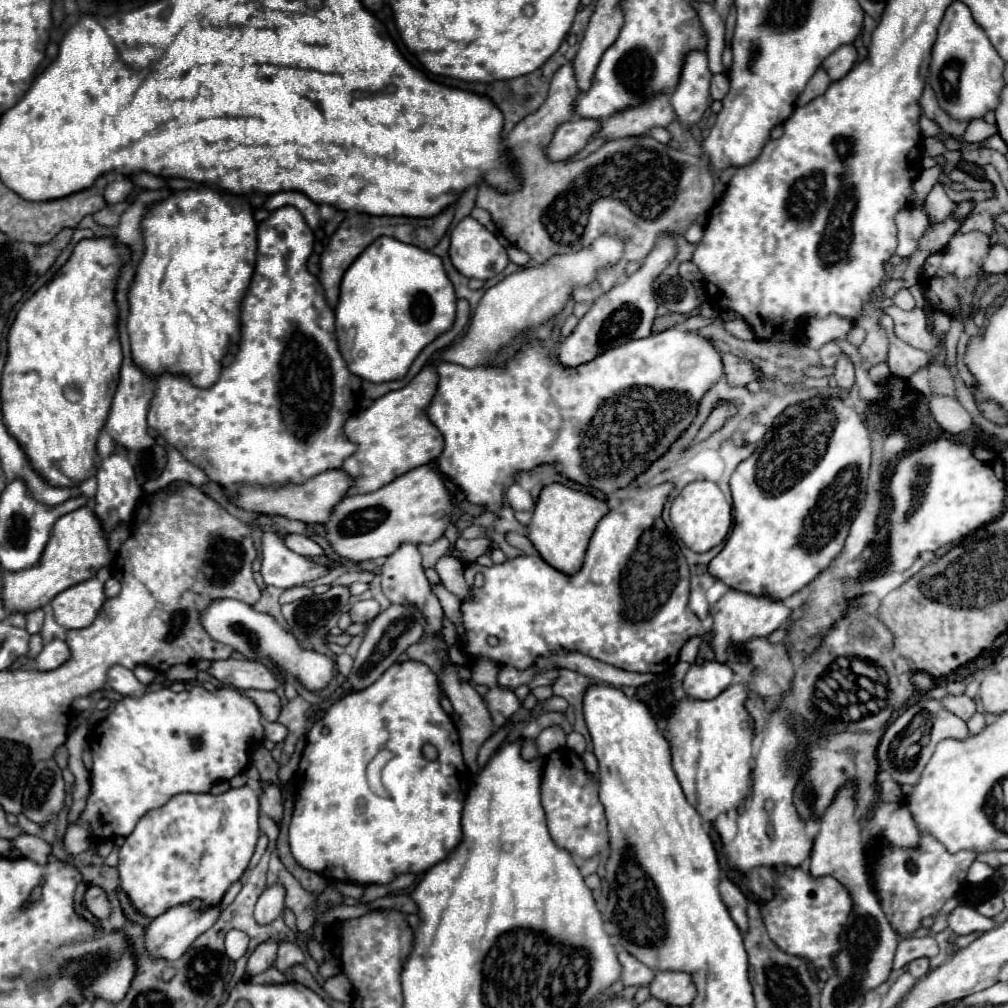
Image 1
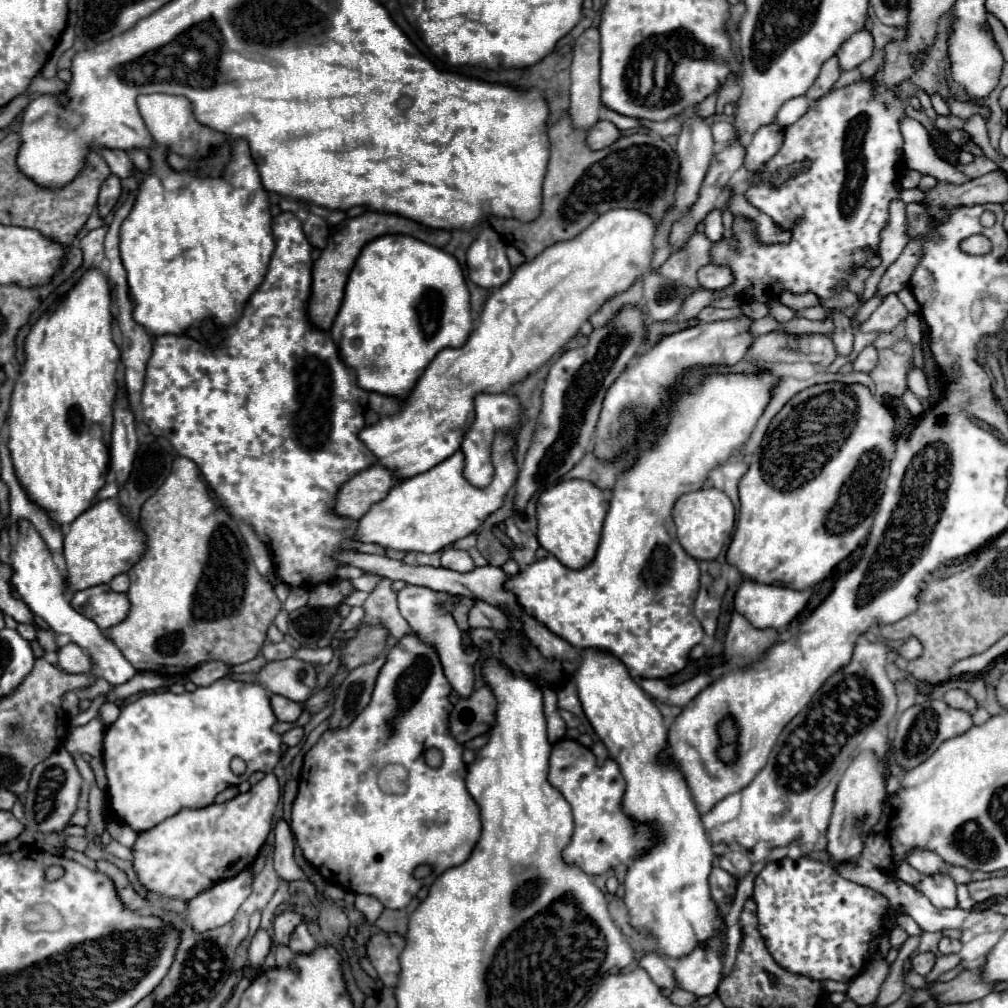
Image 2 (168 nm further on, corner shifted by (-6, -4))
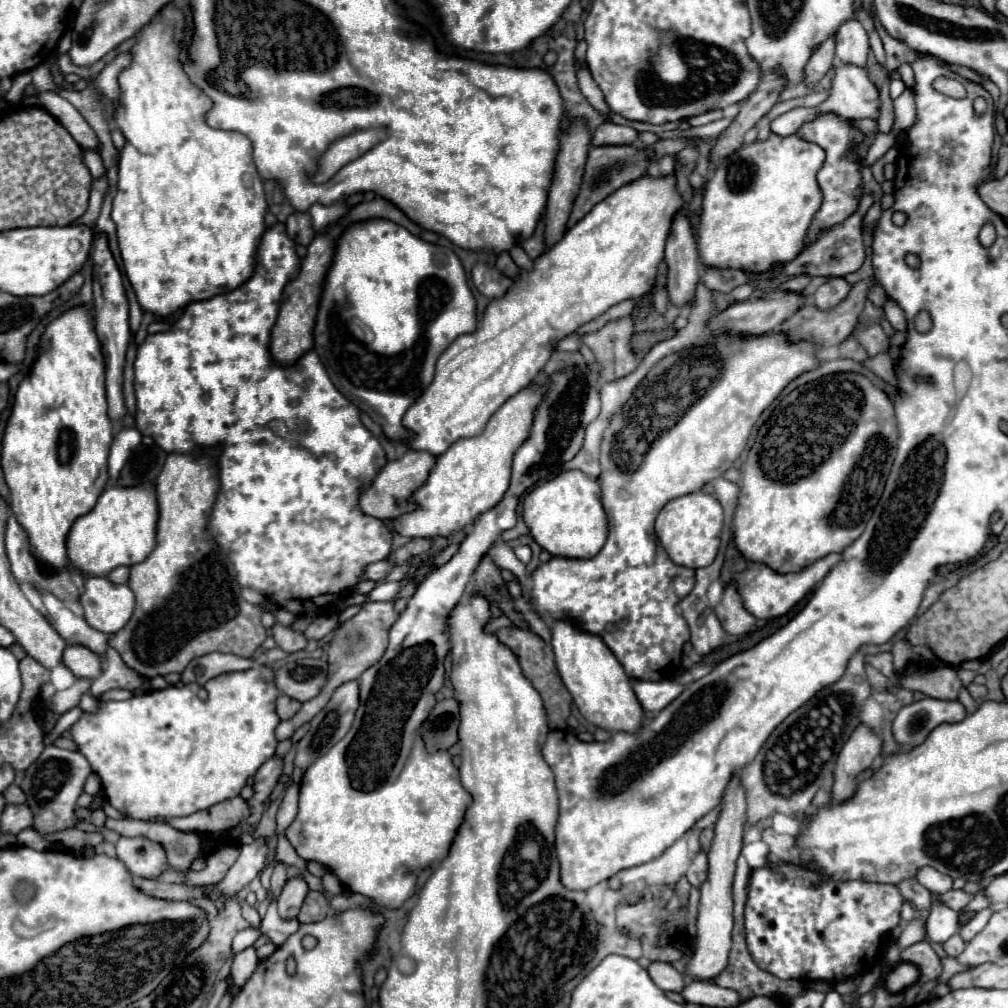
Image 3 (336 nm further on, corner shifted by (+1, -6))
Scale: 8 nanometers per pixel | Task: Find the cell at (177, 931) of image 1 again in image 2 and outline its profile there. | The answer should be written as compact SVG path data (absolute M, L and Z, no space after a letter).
M253 864L241 870L237 876L225 878L209 890L195 896L185 912L187 922L191 922L193 930L197 932L205 932L209 928L227 924L251 894L251 884Z

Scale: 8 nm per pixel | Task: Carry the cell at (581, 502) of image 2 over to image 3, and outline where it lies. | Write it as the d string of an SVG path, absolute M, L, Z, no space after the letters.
M580 470L560 472L556 478L536 486L524 498L524 522L532 538L552 556L588 560L598 554L608 536L606 514L600 502L600 486Z

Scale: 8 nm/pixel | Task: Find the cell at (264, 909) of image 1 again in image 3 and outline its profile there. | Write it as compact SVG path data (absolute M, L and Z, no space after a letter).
M250 946L242 952L238 952L234 956L234 964L232 964L232 980L236 986L244 986L246 980L252 976L252 972L258 966L258 956L256 956L256 948Z

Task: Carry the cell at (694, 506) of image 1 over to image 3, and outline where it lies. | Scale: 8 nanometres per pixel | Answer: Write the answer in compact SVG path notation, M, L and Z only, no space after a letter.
M692 492L680 498L670 500L656 518L656 534L672 562L686 566L686 568L702 568L710 566L718 546L720 546L720 532L724 526L724 512L720 502L712 494Z

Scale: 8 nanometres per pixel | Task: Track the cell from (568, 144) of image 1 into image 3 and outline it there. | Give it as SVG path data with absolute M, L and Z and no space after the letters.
M602 122L592 134L592 146L610 144L634 144L638 132L630 126L618 126L614 122Z

